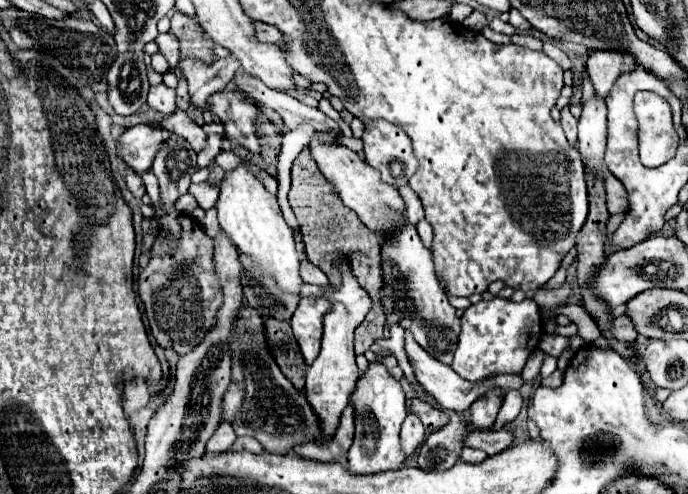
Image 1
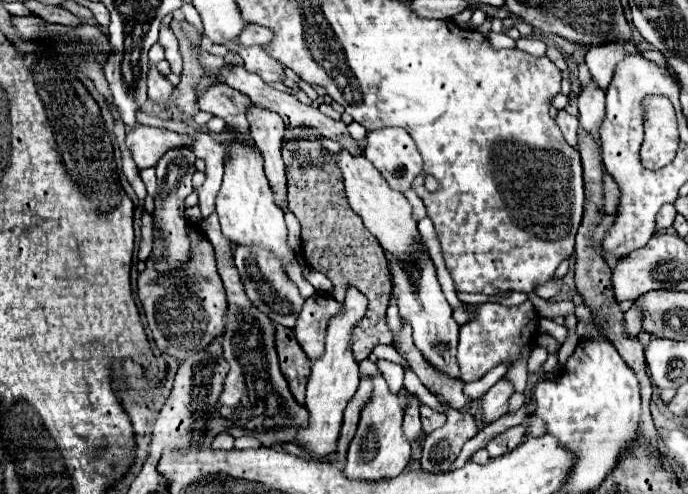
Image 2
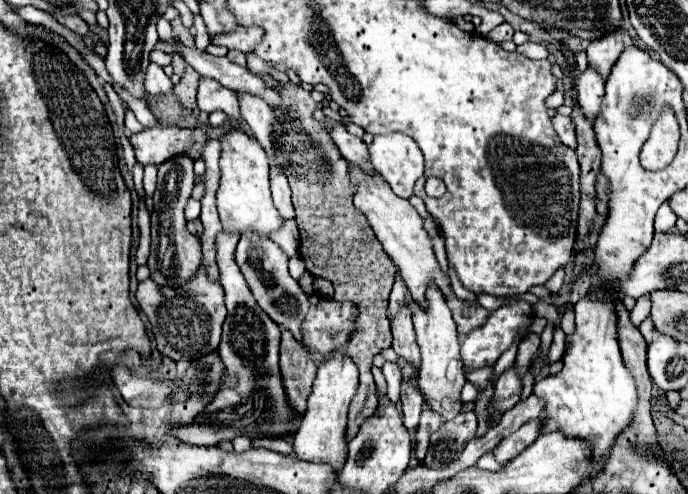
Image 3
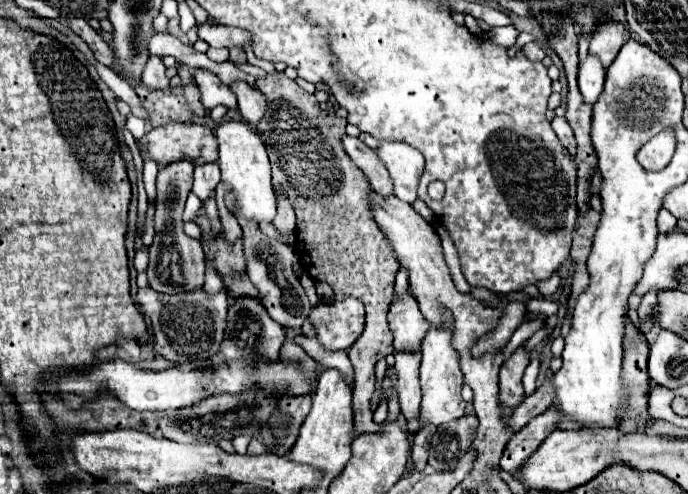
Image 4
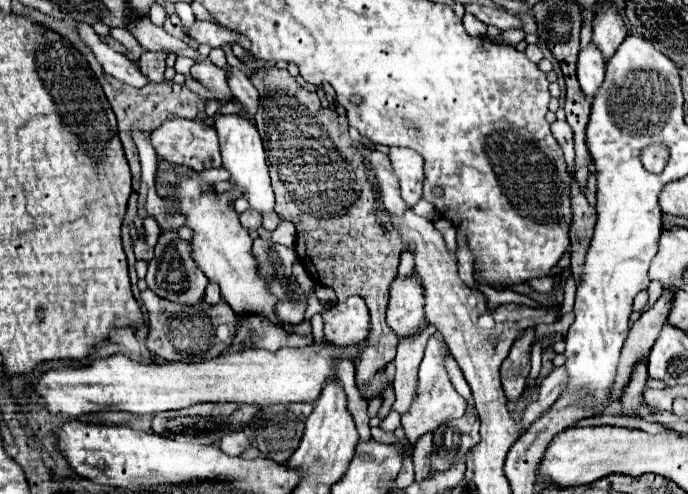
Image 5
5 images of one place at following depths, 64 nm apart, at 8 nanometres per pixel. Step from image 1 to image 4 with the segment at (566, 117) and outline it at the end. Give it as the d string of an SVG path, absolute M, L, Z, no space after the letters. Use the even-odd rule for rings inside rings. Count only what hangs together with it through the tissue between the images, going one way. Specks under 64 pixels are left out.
M556 116L556 118L552 120L552 128L554 128L558 140L560 140L572 154L576 154L576 140L574 140L574 132L572 132L568 120Z

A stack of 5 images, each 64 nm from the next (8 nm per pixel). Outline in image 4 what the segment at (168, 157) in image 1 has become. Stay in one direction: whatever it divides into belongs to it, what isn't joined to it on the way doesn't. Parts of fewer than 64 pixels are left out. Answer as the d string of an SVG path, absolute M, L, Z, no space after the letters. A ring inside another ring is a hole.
M178 160L164 166L158 172L156 182L156 214L154 214L154 242L150 244L150 264L148 264L148 284L158 292L184 292L204 284L204 252L196 238L184 232L182 212L184 202L192 190L192 170L190 160Z

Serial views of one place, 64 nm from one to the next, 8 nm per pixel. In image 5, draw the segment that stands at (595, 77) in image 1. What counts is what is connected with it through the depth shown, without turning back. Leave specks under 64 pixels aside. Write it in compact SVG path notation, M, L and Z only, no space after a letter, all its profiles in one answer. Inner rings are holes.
M604 4L604 12L600 12L600 16L596 16L592 26L594 26L592 44L602 52L604 60L610 60L612 54L616 52L616 48L628 36L628 30L626 30L622 18L618 16L616 8L612 8L610 4Z

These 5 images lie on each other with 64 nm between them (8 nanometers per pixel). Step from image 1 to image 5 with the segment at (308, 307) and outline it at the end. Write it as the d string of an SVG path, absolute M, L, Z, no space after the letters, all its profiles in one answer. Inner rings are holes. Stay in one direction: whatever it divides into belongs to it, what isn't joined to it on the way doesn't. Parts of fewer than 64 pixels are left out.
M350 296L346 302L338 302L330 308L324 308L324 342L330 346L354 346L368 336L368 308L360 296Z

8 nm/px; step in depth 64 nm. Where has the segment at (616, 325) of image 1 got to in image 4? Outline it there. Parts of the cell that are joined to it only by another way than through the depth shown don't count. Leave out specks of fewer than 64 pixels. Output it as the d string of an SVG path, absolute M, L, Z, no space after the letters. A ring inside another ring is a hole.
M656 292L644 294L644 296L642 296L642 302L640 302L638 310L636 310L636 312L638 312L638 318L644 320L644 316L650 316L652 310L654 310L654 306L656 306Z

